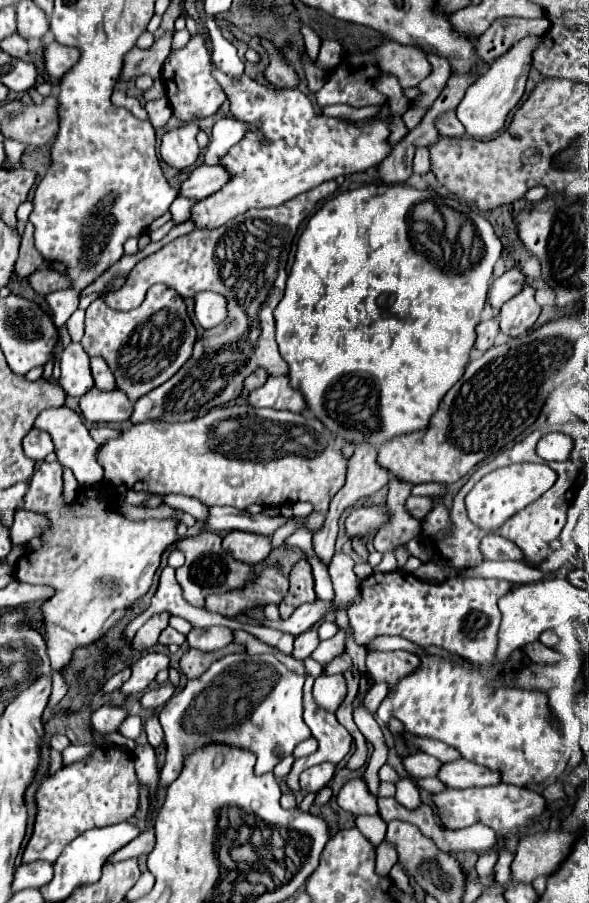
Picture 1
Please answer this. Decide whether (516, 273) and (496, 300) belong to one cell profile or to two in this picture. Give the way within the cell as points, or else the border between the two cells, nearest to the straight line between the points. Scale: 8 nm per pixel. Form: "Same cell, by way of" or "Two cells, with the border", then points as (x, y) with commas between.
Same cell, by way of (500, 291)

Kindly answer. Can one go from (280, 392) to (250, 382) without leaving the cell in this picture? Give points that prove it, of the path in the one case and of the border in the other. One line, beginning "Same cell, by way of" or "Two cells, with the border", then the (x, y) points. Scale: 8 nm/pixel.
Two cells, with the border (250, 391), (254, 390), (256, 387), (260, 388), (264, 384), (264, 381), (266, 381), (268, 373)

